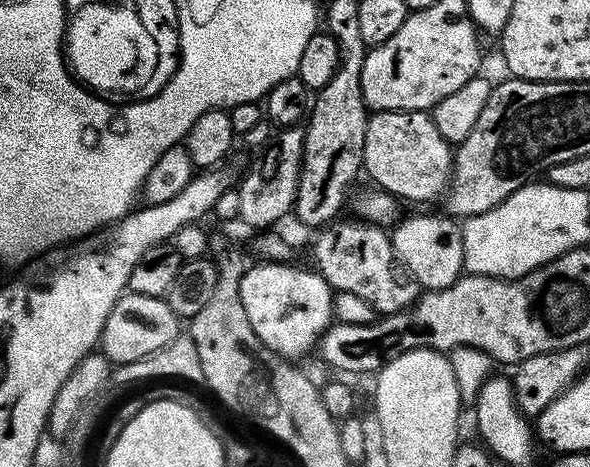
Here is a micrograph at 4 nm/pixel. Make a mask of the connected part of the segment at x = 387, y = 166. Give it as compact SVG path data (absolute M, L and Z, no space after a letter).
M378 109L369 116L366 124L362 161L379 188L392 188L393 194L403 200L434 199L447 190L454 151L427 112Z

